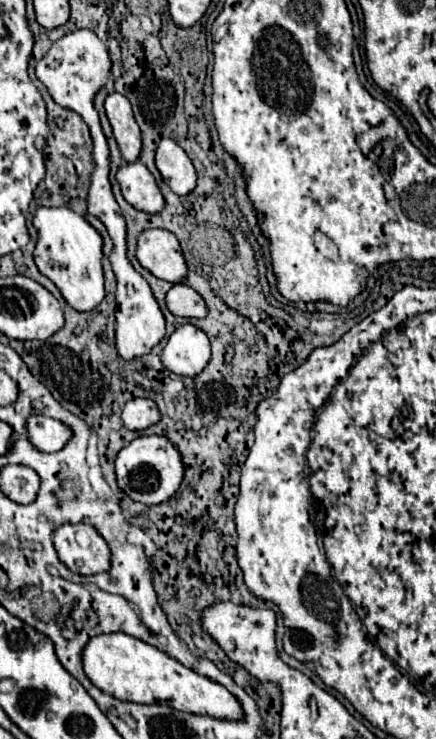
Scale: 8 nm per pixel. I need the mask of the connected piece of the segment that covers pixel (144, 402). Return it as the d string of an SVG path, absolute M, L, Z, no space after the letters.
M132 398L122 412L124 426L128 430L146 430L152 424L158 424L162 418L158 404L150 398Z

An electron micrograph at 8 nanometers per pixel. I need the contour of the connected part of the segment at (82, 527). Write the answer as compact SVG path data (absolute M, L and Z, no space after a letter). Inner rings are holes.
M64 524L56 528L54 546L60 560L82 576L110 570L112 552L106 540L90 524Z

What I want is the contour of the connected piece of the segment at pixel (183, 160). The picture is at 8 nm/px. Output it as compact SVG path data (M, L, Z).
M164 138L156 150L156 166L168 186L184 196L196 188L196 168L190 156L170 138Z

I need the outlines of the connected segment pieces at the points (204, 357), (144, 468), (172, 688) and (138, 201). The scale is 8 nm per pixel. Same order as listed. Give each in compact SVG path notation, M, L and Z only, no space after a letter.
M182 324L168 338L162 352L164 366L180 376L198 376L210 362L212 346L208 336L194 324Z
M140 436L118 452L116 458L118 486L138 502L148 506L162 504L176 494L184 478L184 462L180 450L166 436Z
M124 632L92 638L82 652L82 660L88 678L114 698L140 704L168 704L182 712L202 714L218 720L244 720L242 704L222 684L182 666L178 660L170 658L158 648Z
M142 162L124 164L118 170L116 180L122 188L122 196L136 210L146 212L146 214L158 214L164 210L164 204L166 204L164 194L158 188L150 170Z

